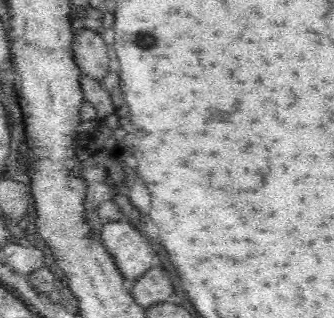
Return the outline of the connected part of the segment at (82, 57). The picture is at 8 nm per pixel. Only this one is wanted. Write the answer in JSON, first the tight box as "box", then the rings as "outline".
{"box":[71,29,109,83],"outline":[[[81,29],[71,43],[73,60],[82,75],[102,83],[109,69],[109,55],[102,32],[93,29]]]}

